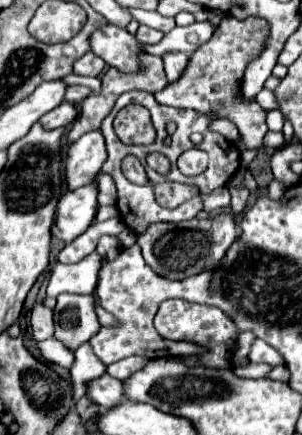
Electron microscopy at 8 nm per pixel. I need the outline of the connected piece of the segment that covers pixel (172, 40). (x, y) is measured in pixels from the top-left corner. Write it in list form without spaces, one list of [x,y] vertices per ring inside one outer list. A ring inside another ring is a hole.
[[[205,20],[205,22],[193,22],[191,26],[185,26],[185,28],[177,26],[159,44],[155,44],[155,46],[147,44],[147,46],[143,46],[143,52],[145,54],[157,54],[157,56],[161,56],[161,54],[171,52],[171,50],[181,50],[181,52],[193,54],[199,48],[199,44],[203,44],[203,42],[207,42],[211,38],[213,30],[215,30],[215,26],[209,20]]]

